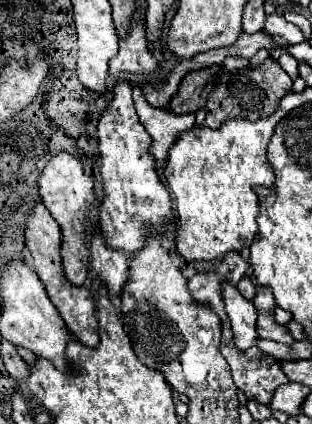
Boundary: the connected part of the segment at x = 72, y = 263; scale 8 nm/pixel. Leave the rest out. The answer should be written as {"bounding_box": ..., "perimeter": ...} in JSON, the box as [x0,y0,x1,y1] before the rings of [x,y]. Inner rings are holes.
{"bounding_box":[37,152,95,286],"perimeter":[[[59,152],[49,160],[49,164],[43,168],[43,172],[37,178],[37,188],[41,194],[43,204],[49,208],[57,224],[61,226],[61,262],[65,270],[65,278],[75,284],[75,286],[85,286],[87,274],[89,274],[89,248],[85,244],[85,218],[87,210],[95,202],[93,194],[93,180],[83,172],[81,162],[69,154],[69,152]]]}

